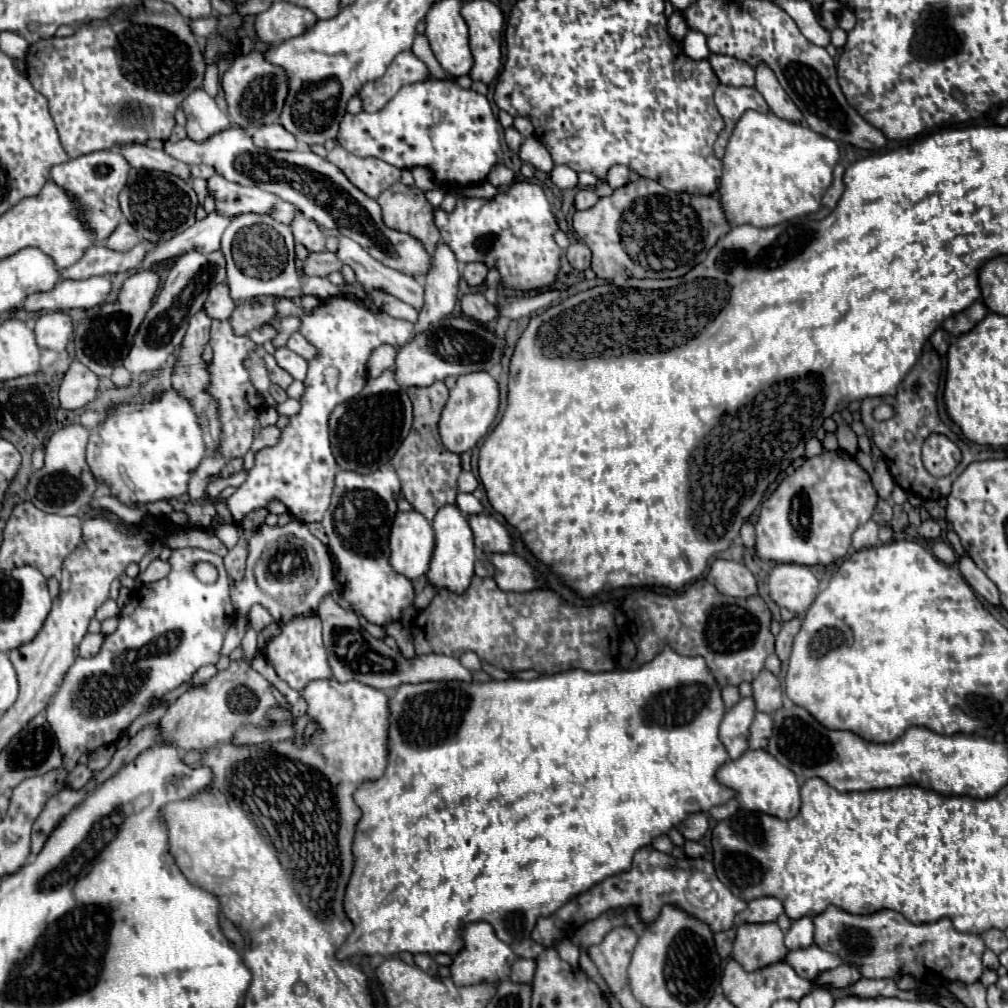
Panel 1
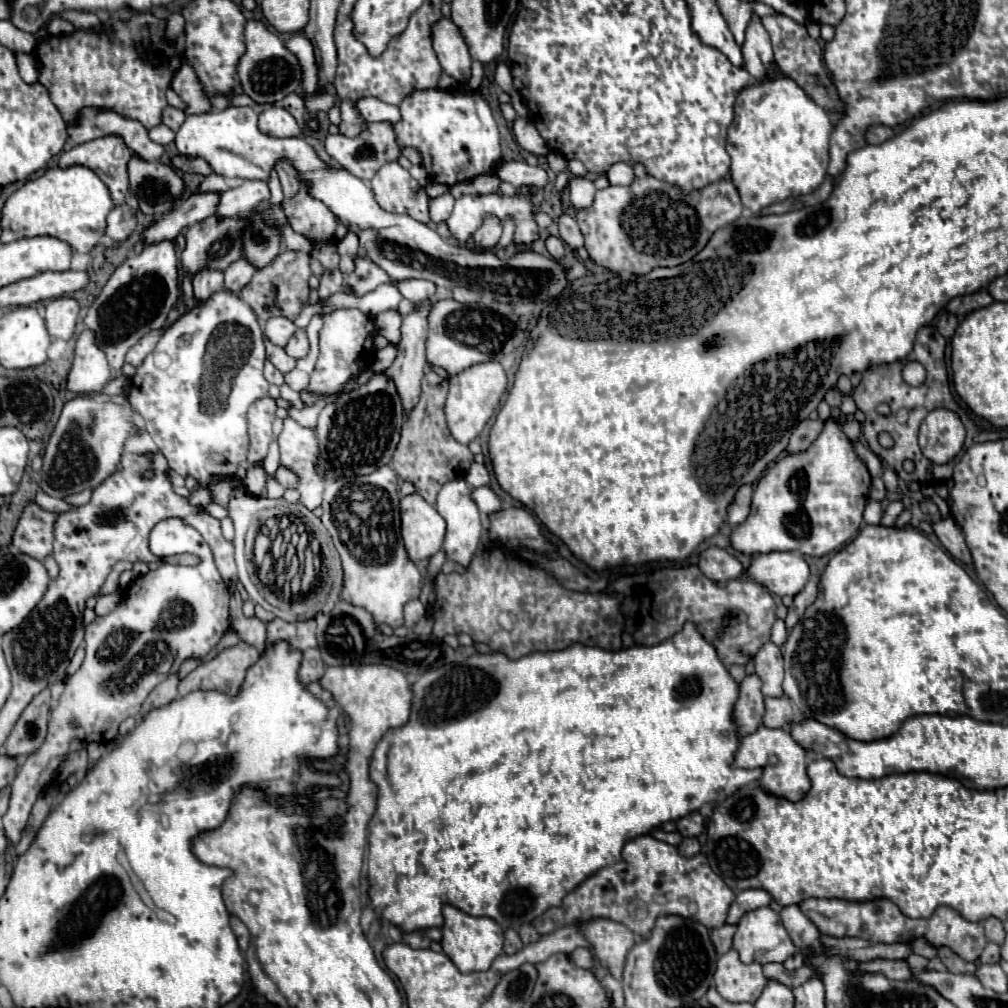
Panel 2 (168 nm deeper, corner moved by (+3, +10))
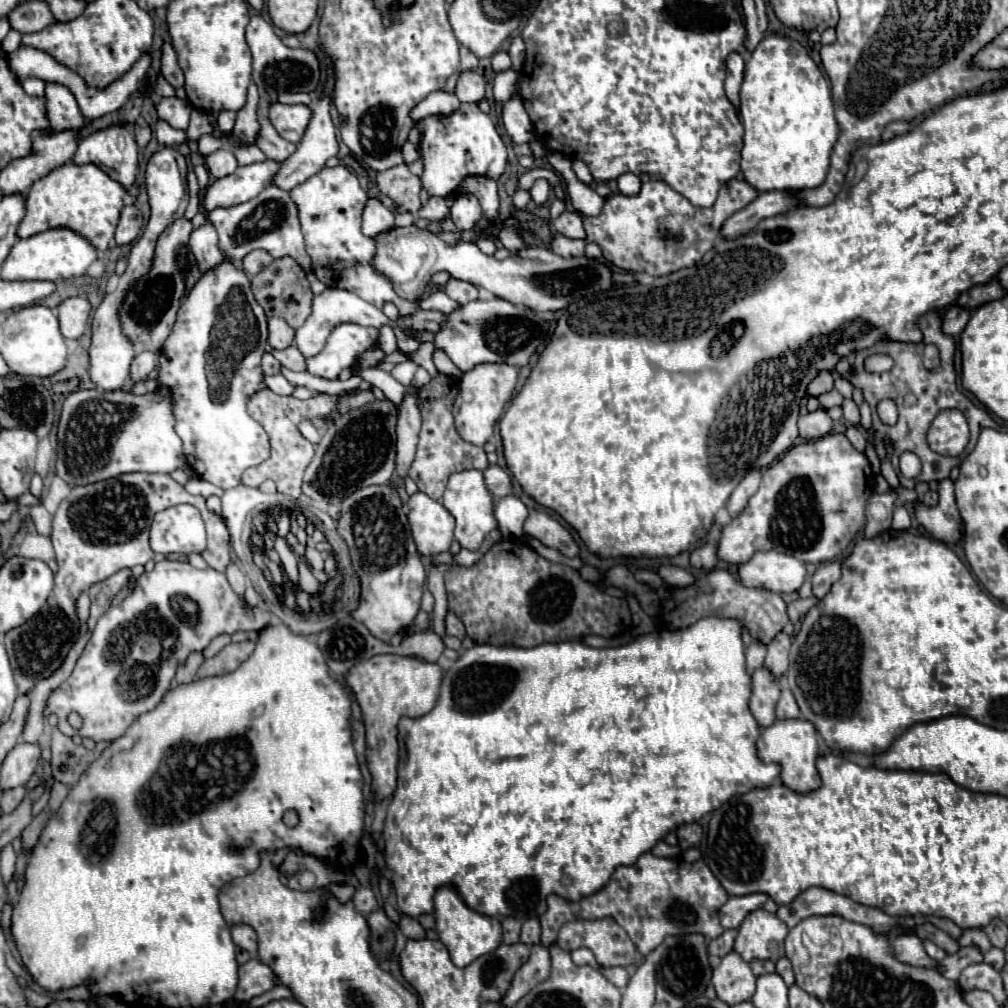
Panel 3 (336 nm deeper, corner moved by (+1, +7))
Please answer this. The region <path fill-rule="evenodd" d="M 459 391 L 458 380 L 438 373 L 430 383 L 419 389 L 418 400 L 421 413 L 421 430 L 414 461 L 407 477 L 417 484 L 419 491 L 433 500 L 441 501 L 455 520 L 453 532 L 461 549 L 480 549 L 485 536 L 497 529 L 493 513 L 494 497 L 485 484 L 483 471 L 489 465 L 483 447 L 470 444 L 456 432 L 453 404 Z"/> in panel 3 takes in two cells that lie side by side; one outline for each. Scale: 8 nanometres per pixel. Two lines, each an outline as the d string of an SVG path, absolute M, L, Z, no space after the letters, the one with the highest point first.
M438 373L418 393L422 424L415 458L408 468L407 477L417 484L420 492L437 501L441 501L451 474L468 469L484 471L489 465L484 448L462 440L456 432L453 404L457 391L457 379Z
M468 469L463 470L463 472L455 472L449 476L441 504L455 520L453 535L461 549L479 550L485 536L491 533L493 529L497 529L498 523L493 513L493 502L494 497L485 484L483 471Z

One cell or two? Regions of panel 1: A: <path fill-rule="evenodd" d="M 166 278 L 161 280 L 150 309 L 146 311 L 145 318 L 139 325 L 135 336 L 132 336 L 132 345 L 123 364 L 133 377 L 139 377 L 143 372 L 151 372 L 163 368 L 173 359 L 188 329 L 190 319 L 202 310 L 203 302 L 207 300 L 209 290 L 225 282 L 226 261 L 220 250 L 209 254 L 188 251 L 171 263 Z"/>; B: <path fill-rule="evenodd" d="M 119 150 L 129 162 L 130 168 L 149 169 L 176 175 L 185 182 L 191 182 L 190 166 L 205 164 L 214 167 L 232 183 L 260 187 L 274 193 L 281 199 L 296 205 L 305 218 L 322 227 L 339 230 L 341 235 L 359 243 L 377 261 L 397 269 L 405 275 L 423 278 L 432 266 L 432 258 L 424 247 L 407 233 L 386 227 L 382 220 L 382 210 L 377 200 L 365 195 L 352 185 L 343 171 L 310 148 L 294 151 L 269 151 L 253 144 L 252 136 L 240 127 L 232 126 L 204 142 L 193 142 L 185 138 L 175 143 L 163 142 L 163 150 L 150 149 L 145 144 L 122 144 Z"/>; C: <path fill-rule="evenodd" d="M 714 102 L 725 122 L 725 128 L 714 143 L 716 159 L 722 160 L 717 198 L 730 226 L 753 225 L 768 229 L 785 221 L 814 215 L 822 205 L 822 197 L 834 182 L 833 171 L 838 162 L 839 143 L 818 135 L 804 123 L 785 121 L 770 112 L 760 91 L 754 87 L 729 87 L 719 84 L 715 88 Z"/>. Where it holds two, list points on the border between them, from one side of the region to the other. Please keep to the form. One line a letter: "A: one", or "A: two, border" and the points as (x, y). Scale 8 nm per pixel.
A: one
B: two, border (163, 149), (167, 154), (190, 165)
C: two, border (769, 112), (747, 110), (732, 128), (732, 133), (724, 146), (722, 159)

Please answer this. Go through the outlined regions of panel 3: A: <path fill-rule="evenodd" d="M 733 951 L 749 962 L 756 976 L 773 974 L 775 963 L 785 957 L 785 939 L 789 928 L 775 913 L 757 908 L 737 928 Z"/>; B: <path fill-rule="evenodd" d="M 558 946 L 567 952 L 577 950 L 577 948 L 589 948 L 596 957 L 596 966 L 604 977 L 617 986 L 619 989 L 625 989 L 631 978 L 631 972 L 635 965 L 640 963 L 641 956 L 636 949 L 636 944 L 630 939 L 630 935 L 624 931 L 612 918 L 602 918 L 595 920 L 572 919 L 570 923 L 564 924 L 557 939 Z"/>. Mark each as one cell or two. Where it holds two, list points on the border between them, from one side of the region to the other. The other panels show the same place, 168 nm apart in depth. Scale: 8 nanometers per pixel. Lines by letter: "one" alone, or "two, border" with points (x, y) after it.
A: two, border (775, 962), (771, 959), (753, 959), (749, 963)
B: two, border (600, 968), (620, 966), (625, 967), (630, 972)

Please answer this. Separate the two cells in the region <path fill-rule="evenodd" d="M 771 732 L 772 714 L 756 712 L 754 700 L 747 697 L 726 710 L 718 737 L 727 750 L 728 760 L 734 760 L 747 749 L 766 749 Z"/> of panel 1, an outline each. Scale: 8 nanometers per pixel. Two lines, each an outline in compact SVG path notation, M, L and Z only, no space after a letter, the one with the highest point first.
M752 697L742 698L726 710L719 726L718 737L727 750L728 760L739 759L748 749L750 725L756 715Z
M756 712L750 725L748 749L766 749L766 743L772 732L772 714Z

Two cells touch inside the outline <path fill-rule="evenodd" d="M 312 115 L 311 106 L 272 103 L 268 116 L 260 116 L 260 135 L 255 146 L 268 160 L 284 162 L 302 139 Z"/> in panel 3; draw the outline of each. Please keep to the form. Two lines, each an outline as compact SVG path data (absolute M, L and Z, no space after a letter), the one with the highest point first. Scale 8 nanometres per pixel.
M272 103L268 118L276 133L295 145L302 139L312 115L311 106Z
M260 116L261 124L260 135L256 139L255 146L266 155L268 160L284 162L294 151L296 145L288 140L284 140L276 133L276 130L270 123L268 116Z

